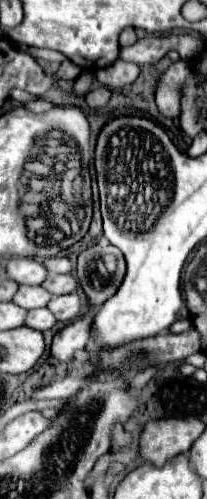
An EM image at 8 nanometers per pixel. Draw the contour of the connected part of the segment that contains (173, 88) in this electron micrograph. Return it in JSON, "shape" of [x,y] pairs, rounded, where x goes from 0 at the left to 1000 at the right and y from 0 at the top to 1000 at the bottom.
{"shape":[[[860,120],[773,156],[773,168],[754,176],[754,212],[783,232],[860,236],[860,228],[870,228],[870,196],[860,192],[870,192],[870,176],[908,148],[918,148],[918,132],[889,120]]]}

